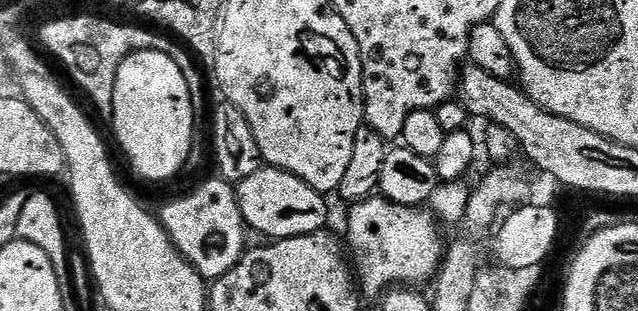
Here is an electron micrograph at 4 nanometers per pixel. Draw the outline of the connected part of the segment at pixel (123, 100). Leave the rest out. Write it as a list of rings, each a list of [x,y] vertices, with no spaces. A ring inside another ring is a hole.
[[[136,50],[129,54],[123,64],[119,64],[119,76],[115,80],[113,93],[113,134],[121,145],[127,161],[141,178],[149,182],[165,182],[173,178],[181,169],[186,169],[193,143],[193,109],[191,108],[191,92],[187,88],[187,80],[183,80],[183,72],[179,72],[179,64],[158,50]]]

